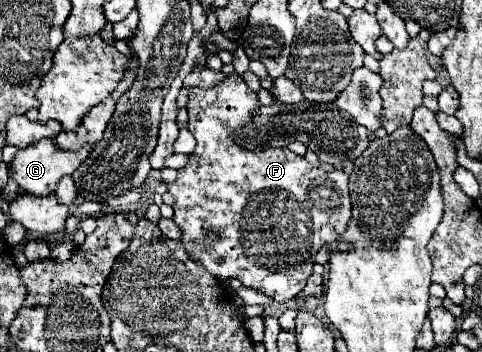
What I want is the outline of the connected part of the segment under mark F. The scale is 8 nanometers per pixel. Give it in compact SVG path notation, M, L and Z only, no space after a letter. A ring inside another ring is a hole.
M237 74L225 76L225 80L213 88L189 88L187 128L197 140L197 148L189 156L187 168L181 168L177 180L167 188L175 198L173 220L183 232L187 252L195 260L199 260L219 280L235 276L247 288L263 292L277 302L289 302L305 288L317 250L335 242L351 218L347 174L315 168L289 148L259 146L257 150L249 150L239 146L233 136L237 130L253 122L253 112L257 108L261 108L257 92L253 92ZM209 230L219 234L215 242L205 240Z

